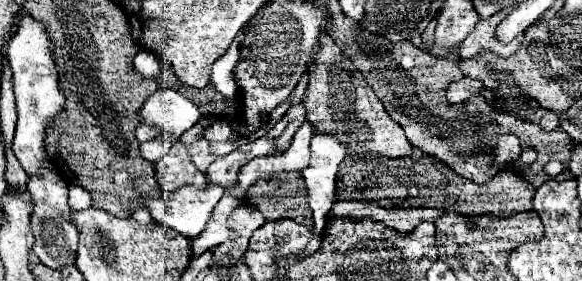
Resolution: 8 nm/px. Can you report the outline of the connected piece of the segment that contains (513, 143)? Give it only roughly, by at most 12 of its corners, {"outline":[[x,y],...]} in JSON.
{"outline":[[499,136],[493,166],[519,158],[517,136]]}

